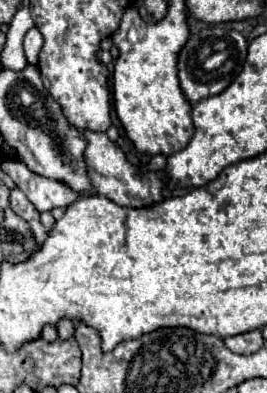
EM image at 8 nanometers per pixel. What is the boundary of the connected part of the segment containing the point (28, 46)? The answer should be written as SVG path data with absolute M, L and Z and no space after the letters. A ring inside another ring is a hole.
M32 28L26 38L24 38L24 52L26 52L26 58L32 66L38 64L38 52L42 48L42 34L38 28Z

